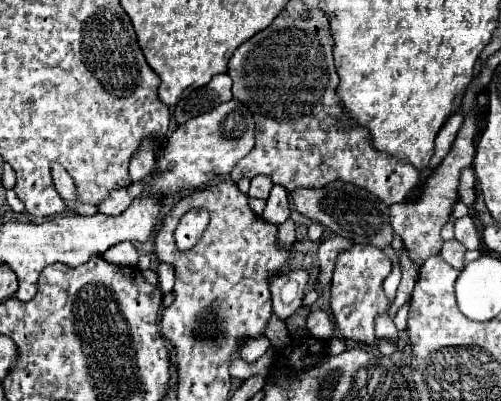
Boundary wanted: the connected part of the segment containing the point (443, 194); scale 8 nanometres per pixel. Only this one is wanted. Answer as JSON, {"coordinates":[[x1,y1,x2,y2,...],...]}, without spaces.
{"coordinates":[[473,110,470,112,470,116,463,121,462,128,460,128,450,152,448,152,448,156,442,160,442,164,434,170,434,174,420,188,416,200,406,200,406,202,390,206,390,224,392,224,394,232,400,236,404,248,408,250,410,260,418,268,422,266,422,262,426,262,426,258,438,254,442,244,444,244,440,230,450,220,454,202,458,200,460,170,472,166,472,158,476,154,476,148,474,148,474,137,477,132,476,117,477,111]]}

